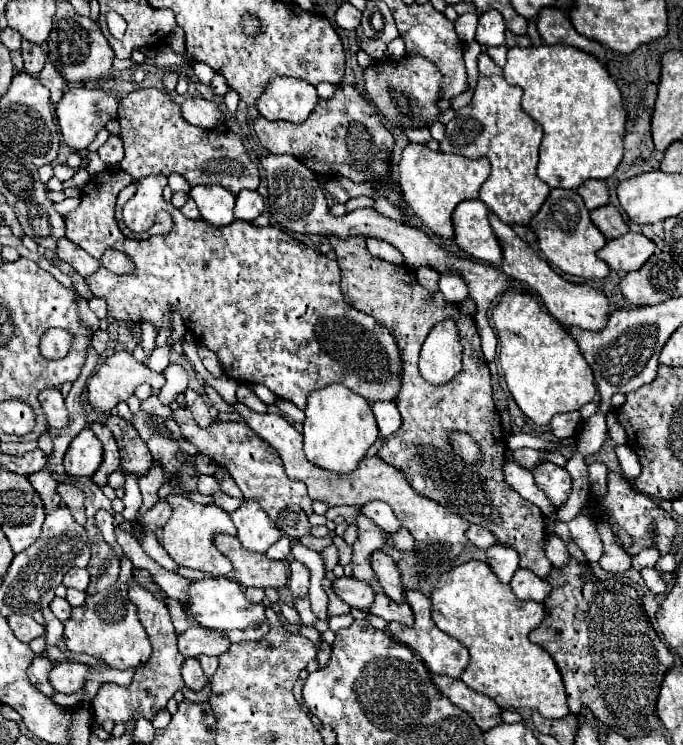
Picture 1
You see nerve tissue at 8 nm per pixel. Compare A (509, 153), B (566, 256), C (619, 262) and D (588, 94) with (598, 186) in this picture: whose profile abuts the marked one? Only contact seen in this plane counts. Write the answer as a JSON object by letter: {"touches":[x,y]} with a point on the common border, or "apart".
{"A":"apart","B":{"touches":[583,200]},"C":"apart","D":{"touches":[590,179]}}

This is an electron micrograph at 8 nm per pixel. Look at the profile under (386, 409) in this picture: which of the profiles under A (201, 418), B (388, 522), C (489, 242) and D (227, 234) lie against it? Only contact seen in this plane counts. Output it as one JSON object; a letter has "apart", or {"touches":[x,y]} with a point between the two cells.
{"A":"apart","B":"apart","C":"apart","D":{"touches":[382,400]}}

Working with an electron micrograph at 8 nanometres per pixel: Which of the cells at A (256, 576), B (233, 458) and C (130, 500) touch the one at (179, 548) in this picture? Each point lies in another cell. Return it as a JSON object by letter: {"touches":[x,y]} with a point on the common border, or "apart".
{"A":{"touches":[220,551]},"B":"apart","C":"apart"}

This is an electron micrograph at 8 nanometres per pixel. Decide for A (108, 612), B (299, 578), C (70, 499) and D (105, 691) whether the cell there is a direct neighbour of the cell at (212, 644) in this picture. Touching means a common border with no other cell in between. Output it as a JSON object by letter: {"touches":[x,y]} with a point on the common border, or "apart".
{"A":"apart","B":"apart","C":"apart","D":{"touches":[177,647]}}

